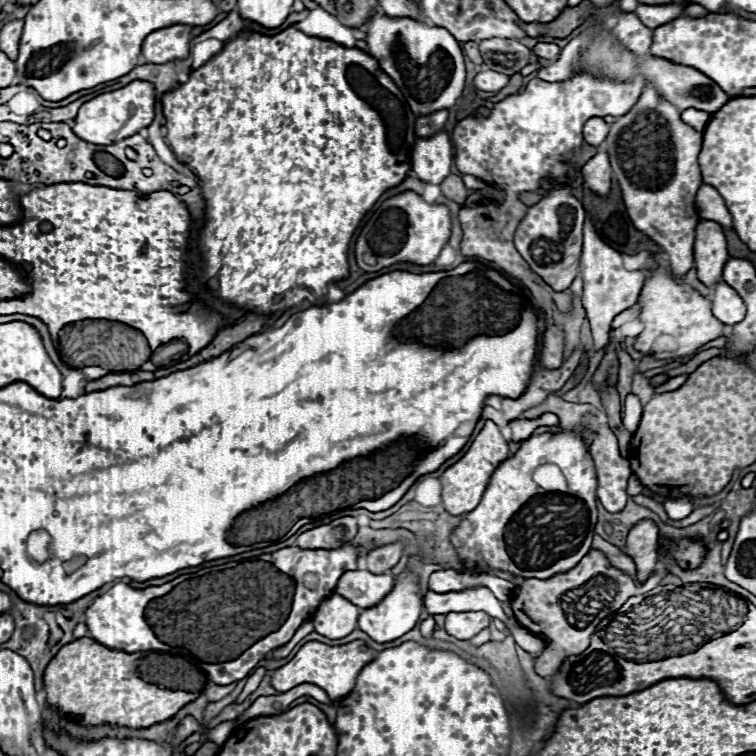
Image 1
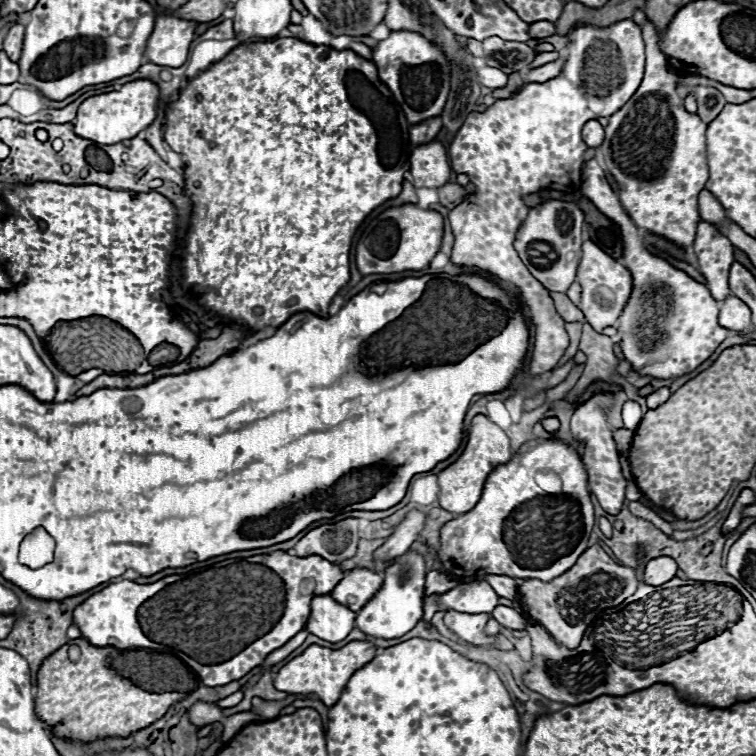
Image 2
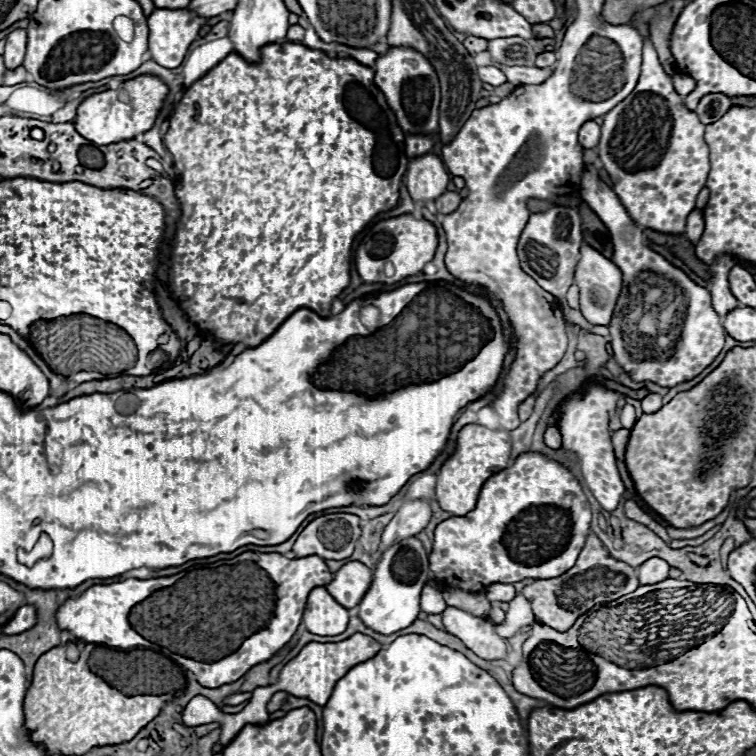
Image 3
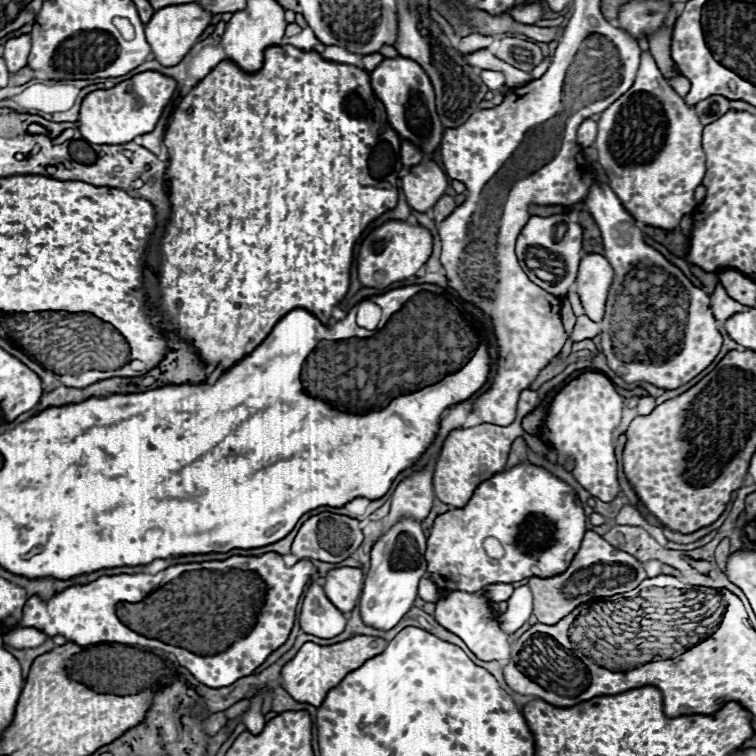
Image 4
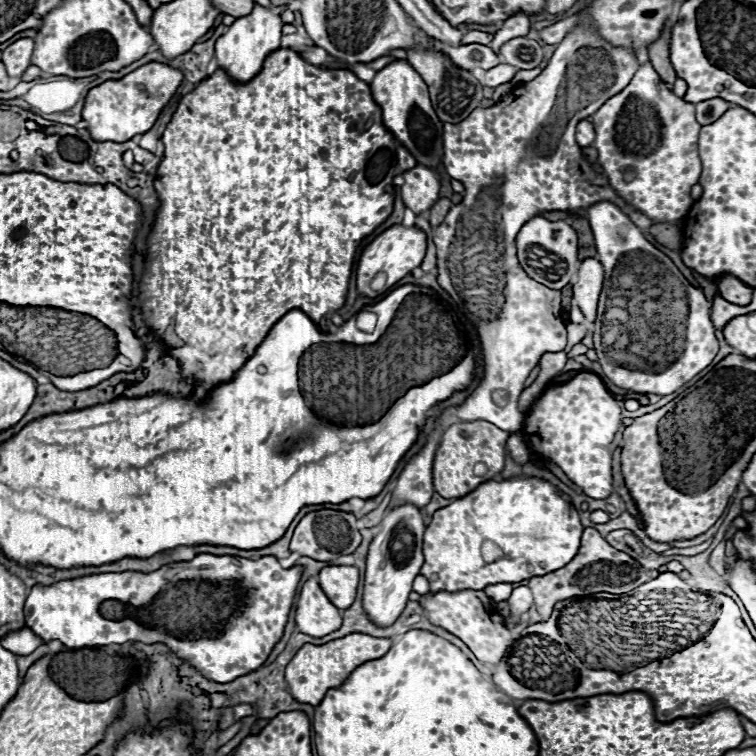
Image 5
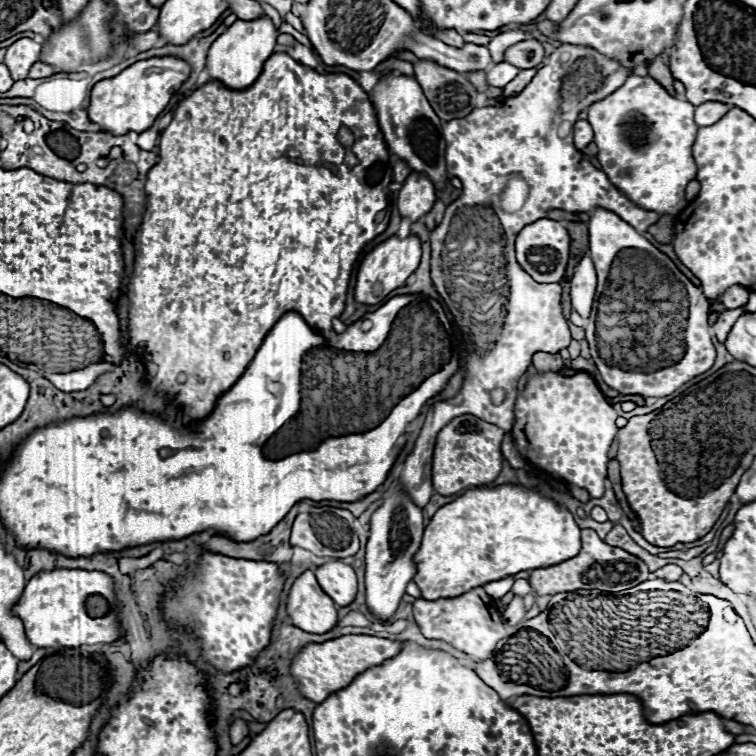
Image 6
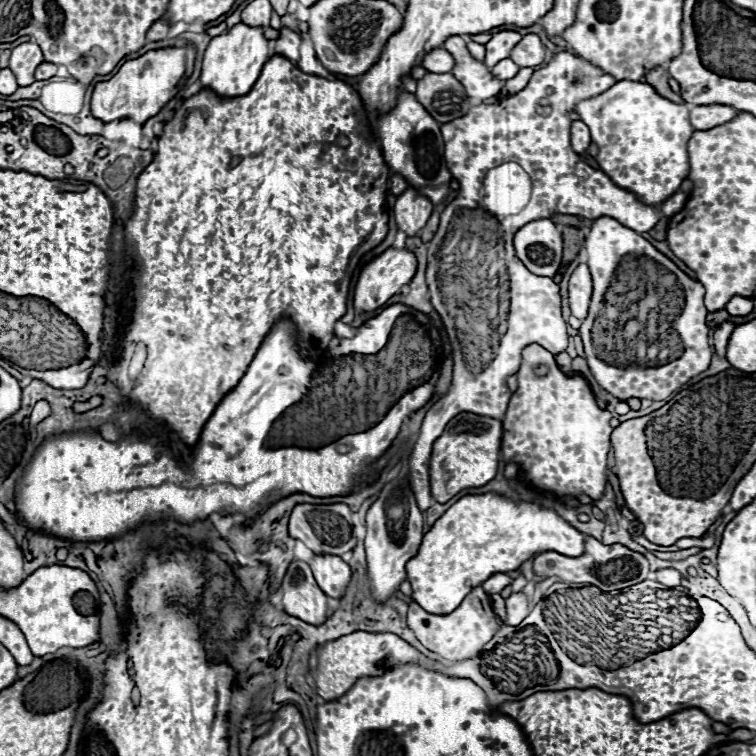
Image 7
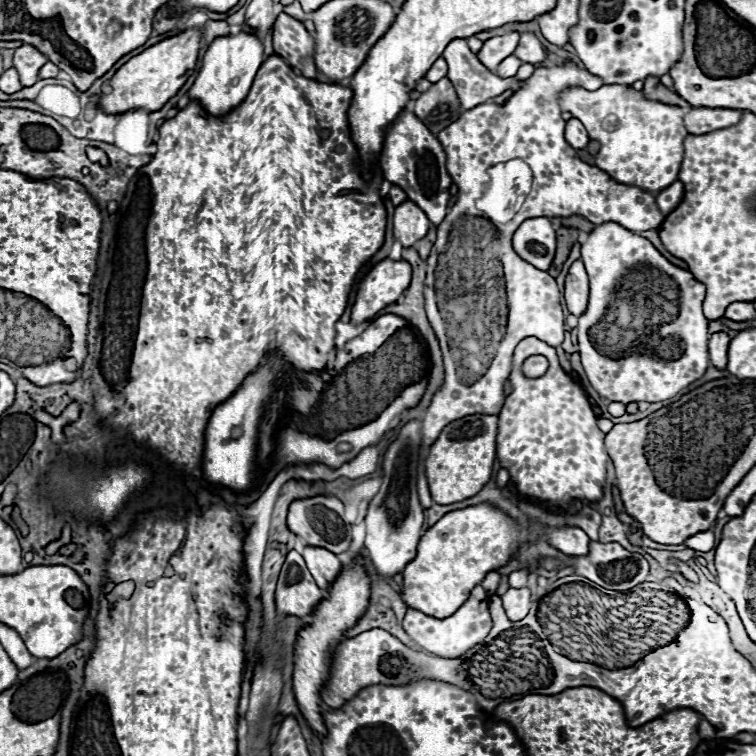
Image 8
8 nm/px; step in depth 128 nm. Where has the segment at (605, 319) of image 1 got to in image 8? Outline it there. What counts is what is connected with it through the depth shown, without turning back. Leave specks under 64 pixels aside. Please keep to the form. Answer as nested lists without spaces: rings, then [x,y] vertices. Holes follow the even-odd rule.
[[[576,260],[570,266],[570,272],[568,272],[566,284],[564,284],[564,300],[566,300],[566,308],[568,308],[570,314],[582,316],[586,312],[586,306],[588,306],[588,276],[586,276],[584,264],[580,260]]]

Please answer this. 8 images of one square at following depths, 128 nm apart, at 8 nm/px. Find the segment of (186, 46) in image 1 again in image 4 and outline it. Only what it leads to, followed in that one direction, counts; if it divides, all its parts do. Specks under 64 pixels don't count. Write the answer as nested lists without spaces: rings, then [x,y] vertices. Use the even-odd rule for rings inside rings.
[[[198,2],[164,6],[156,10],[152,20],[146,24],[146,38],[152,46],[152,52],[156,54],[156,60],[164,66],[176,66],[190,52],[190,48],[198,42],[202,32],[208,28],[210,20],[212,20],[212,14],[204,10]]]

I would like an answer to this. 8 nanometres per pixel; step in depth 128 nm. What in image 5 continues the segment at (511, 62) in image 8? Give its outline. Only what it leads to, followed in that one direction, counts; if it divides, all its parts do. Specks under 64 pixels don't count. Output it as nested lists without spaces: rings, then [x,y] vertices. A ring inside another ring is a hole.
[[[500,64],[500,66],[496,66],[496,68],[486,70],[486,78],[484,78],[484,80],[486,80],[486,86],[498,88],[498,86],[510,82],[510,80],[514,78],[514,74],[516,74],[516,68],[514,68],[514,66],[510,66],[510,64]]]

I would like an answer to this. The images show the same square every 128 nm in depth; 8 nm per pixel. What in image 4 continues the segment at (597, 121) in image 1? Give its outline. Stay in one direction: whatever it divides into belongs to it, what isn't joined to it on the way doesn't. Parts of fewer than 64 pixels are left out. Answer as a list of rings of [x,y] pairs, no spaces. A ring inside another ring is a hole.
[[[584,120],[578,128],[578,144],[580,146],[592,146],[596,140],[596,122],[594,120]]]

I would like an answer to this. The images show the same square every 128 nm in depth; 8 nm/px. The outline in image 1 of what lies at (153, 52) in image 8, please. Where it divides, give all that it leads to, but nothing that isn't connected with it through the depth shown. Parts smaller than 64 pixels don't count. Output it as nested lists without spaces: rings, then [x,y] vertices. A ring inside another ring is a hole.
[[[134,80],[128,86],[100,94],[90,102],[82,104],[78,116],[74,118],[74,134],[90,144],[108,146],[120,142],[128,136],[134,136],[140,128],[146,128],[154,120],[154,86],[146,80]]]

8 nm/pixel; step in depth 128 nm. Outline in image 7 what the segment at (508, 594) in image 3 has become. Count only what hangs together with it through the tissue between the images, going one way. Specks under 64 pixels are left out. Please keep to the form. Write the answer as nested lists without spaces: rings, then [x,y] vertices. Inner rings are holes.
[[[496,574],[496,576],[490,576],[490,578],[482,584],[482,588],[484,588],[488,594],[500,594],[510,582],[512,582],[510,576],[506,576],[506,574]]]

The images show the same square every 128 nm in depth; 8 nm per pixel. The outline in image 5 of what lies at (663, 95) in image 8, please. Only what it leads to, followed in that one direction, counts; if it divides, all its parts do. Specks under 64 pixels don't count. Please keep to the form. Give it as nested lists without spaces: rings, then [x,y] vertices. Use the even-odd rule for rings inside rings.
[[[668,22],[668,26],[664,28],[664,32],[662,32],[662,36],[650,46],[650,50],[648,50],[648,54],[650,54],[650,64],[652,64],[652,68],[660,74],[660,78],[664,80],[664,82],[668,82],[668,84],[674,84],[674,80],[676,80],[676,72],[674,72],[674,68],[672,68],[672,64],[670,64],[670,54],[668,54],[668,44],[670,44],[670,22]]]

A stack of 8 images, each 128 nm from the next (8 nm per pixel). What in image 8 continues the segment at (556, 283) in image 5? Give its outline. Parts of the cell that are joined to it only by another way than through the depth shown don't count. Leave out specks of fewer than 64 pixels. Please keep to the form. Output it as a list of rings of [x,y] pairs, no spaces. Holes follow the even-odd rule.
[[[530,218],[518,226],[512,244],[526,262],[548,270],[556,252],[556,232],[548,218]]]

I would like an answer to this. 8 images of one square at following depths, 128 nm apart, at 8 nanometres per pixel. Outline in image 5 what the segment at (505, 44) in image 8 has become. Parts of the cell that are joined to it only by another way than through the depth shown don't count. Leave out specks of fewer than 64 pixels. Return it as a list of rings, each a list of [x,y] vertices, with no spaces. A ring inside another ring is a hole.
[[[520,12],[518,16],[510,16],[510,18],[504,22],[504,26],[494,34],[494,40],[492,40],[490,48],[498,54],[498,50],[500,50],[502,44],[506,44],[506,42],[512,40],[512,38],[526,36],[528,30],[530,30],[530,20],[528,20],[526,14]]]

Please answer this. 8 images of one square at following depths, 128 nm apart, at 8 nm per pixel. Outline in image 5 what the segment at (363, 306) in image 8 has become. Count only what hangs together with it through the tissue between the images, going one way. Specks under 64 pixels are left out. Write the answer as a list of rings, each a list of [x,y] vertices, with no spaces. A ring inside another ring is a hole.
[[[394,224],[392,228],[384,230],[380,236],[376,236],[364,250],[362,250],[362,256],[358,260],[358,270],[356,270],[356,276],[358,276],[358,292],[360,296],[368,296],[368,298],[376,298],[378,294],[370,288],[370,282],[372,278],[378,274],[378,272],[384,272],[386,274],[386,288],[394,286],[398,280],[402,280],[404,276],[408,276],[414,268],[418,268],[424,260],[424,254],[426,254],[426,234],[418,228],[404,228],[402,224]]]

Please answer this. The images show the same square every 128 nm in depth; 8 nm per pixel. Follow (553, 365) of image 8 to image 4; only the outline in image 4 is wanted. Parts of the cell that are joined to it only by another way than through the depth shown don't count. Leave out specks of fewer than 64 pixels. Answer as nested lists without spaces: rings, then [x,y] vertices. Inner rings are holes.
[[[584,372],[552,398],[546,420],[540,426],[540,438],[546,444],[550,442],[550,446],[558,452],[558,464],[564,464],[568,458],[574,460],[572,476],[584,490],[602,502],[612,502],[620,492],[612,432],[620,424],[622,408],[624,398],[604,374]]]

